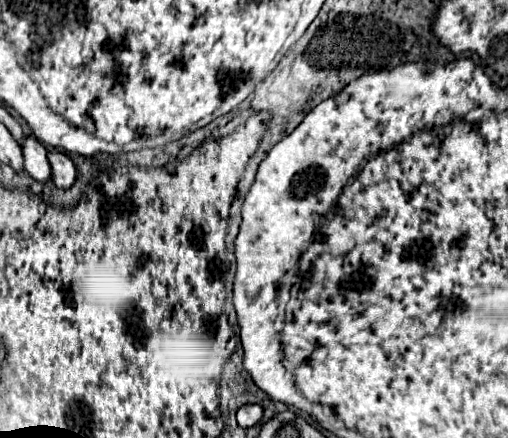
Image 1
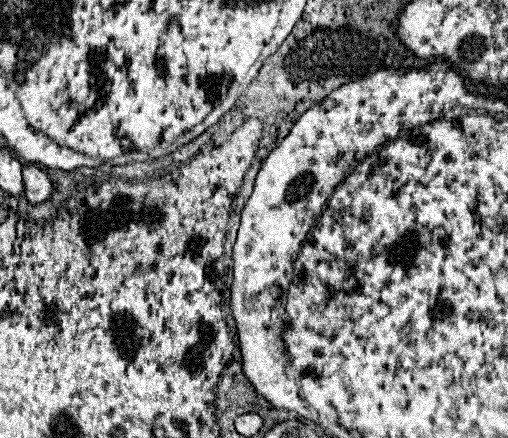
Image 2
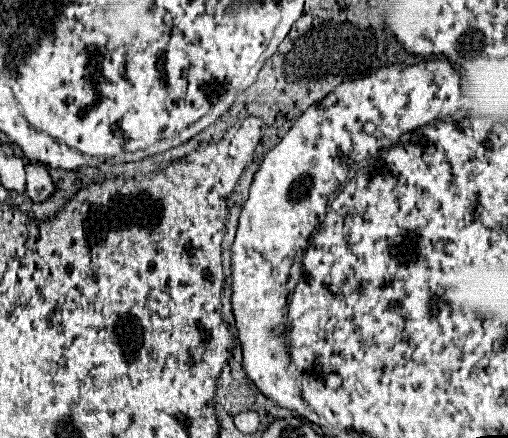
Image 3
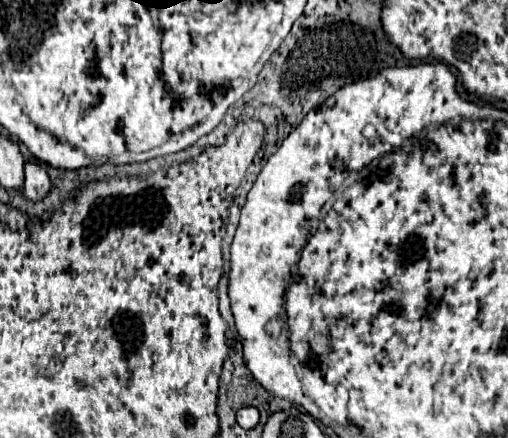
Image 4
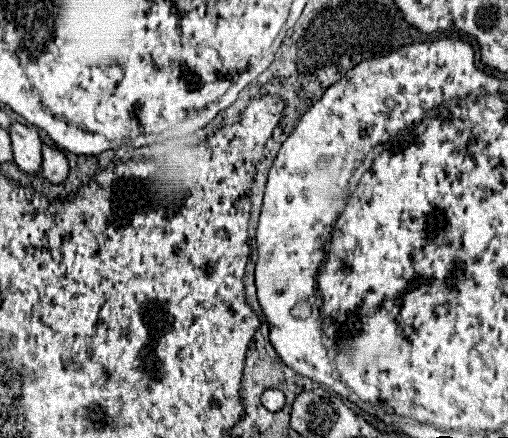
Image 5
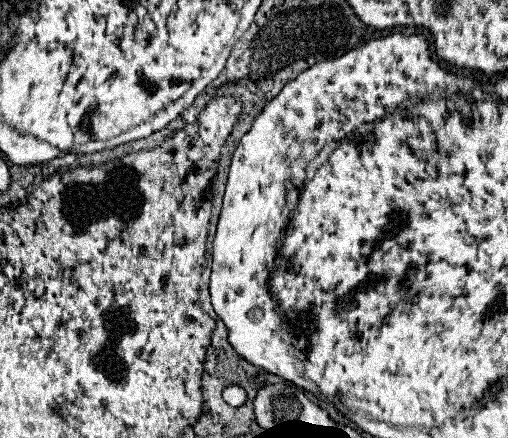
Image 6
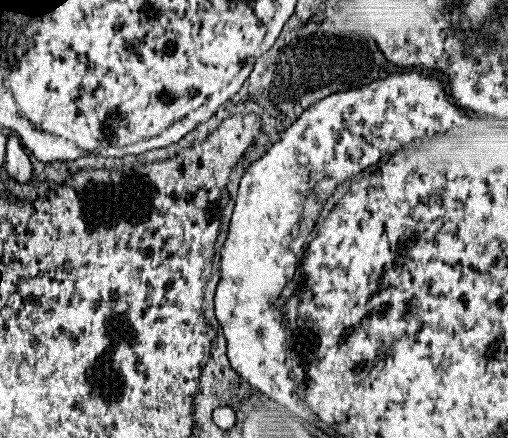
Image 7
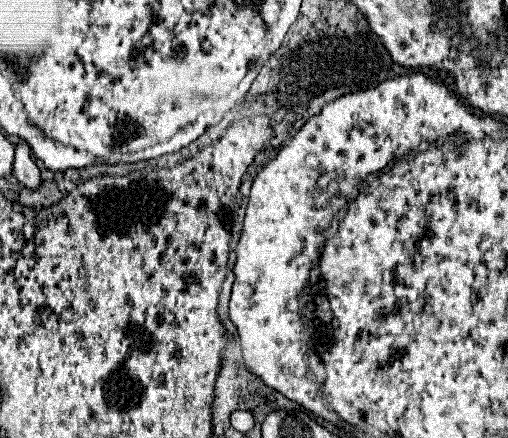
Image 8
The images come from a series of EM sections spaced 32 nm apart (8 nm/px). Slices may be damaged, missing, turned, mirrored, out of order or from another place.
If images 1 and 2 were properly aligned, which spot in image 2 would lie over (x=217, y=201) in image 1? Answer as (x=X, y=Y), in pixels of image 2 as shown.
(x=217, y=210)

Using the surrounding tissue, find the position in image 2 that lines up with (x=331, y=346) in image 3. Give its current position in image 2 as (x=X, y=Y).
(x=331, y=345)

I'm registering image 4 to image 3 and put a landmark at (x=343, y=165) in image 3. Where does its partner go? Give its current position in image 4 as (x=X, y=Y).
(x=339, y=171)

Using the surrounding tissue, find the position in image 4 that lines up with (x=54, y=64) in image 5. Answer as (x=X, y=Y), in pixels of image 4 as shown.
(x=39, y=72)

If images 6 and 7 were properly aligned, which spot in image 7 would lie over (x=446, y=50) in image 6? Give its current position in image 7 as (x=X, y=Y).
(x=464, y=94)

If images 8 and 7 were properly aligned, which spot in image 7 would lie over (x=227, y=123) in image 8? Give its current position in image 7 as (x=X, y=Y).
(x=218, y=120)

